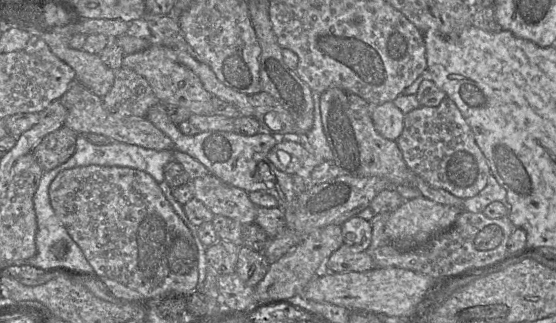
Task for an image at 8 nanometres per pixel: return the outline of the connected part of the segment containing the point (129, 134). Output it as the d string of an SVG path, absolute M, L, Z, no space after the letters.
M74 82L60 100L67 109L67 118L64 125L77 134L87 135L95 133L104 135L117 142L137 145L146 149L175 151L173 141L155 127L146 117L125 118L113 115L104 107L102 98L81 83Z

